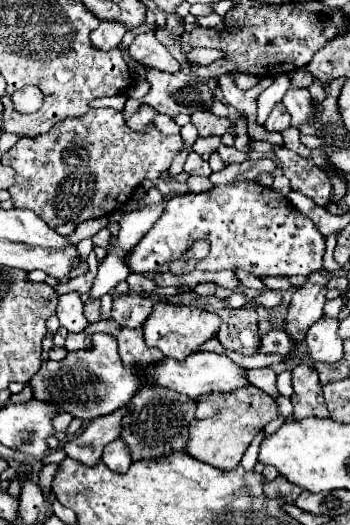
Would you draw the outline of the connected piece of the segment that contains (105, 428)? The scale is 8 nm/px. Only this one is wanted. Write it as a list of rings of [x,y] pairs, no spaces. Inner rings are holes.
[[[122,407],[116,413],[92,419],[84,429],[84,433],[80,433],[78,437],[70,439],[64,445],[64,453],[70,459],[78,459],[80,463],[94,465],[102,457],[102,449],[110,441],[120,437],[124,415],[128,415],[128,407]]]

